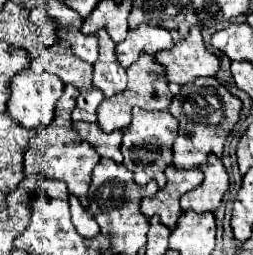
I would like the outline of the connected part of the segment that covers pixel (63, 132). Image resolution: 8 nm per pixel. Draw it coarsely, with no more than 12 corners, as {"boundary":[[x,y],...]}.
{"boundary":[[66,85],[54,121],[37,127],[24,175],[68,185],[82,207],[100,155],[72,129],[78,89]]}

